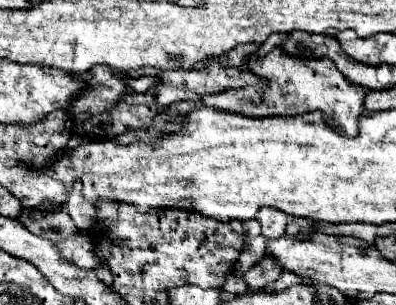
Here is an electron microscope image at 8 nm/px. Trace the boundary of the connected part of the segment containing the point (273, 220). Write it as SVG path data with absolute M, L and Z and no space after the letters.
M260 207L256 219L260 221L262 233L268 239L282 237L286 231L286 225L288 225L288 215L284 211L276 211L274 207Z

